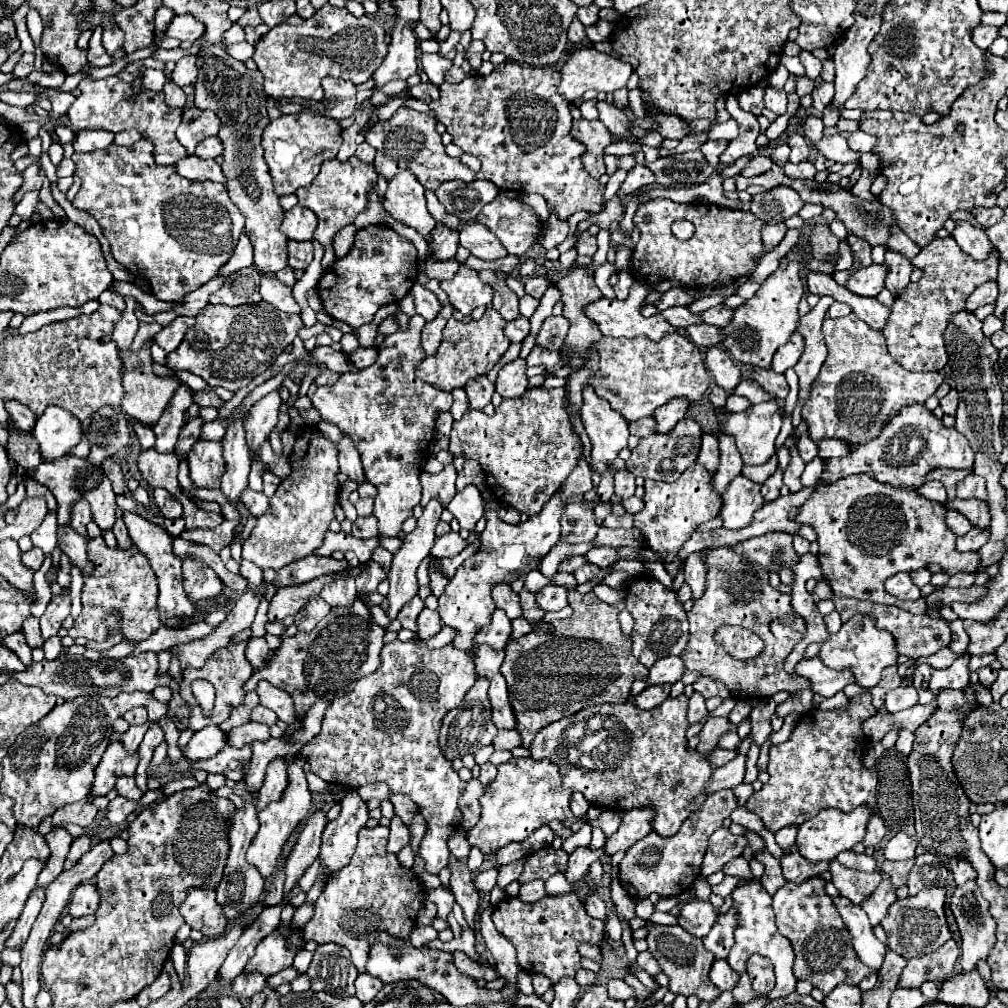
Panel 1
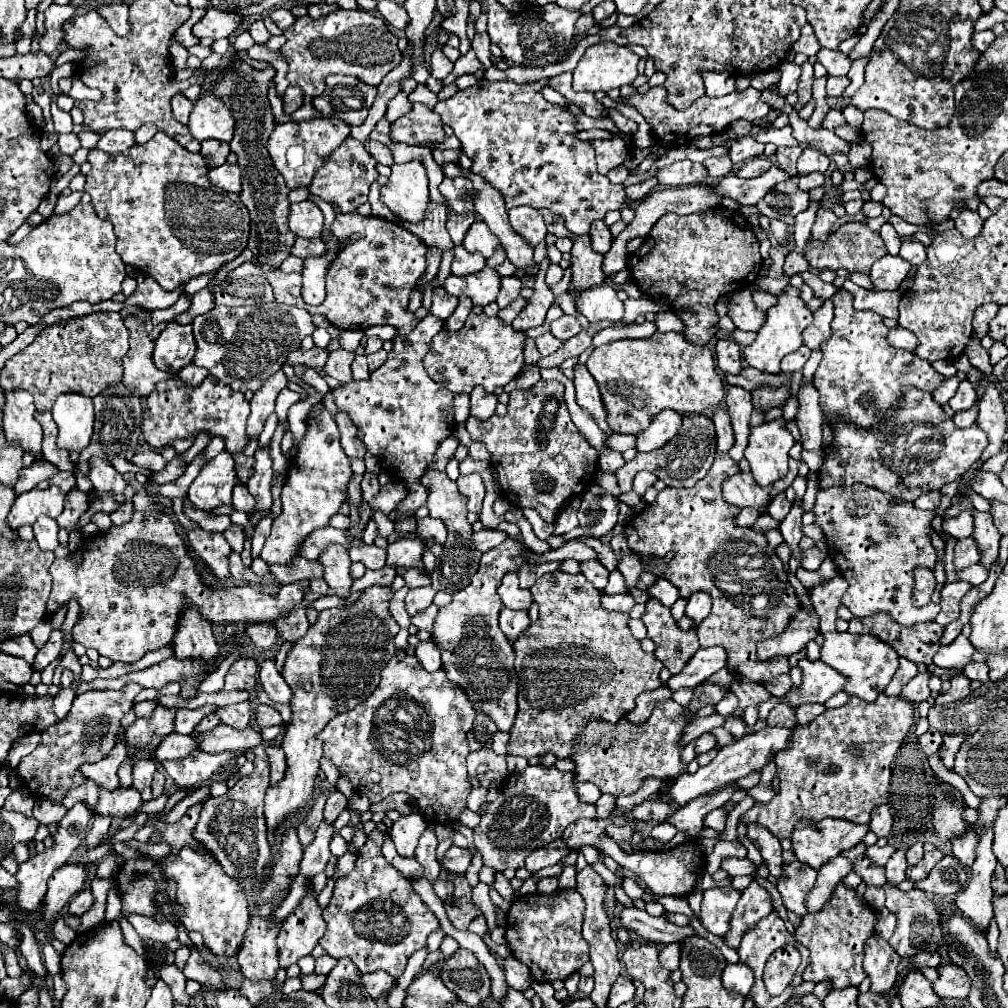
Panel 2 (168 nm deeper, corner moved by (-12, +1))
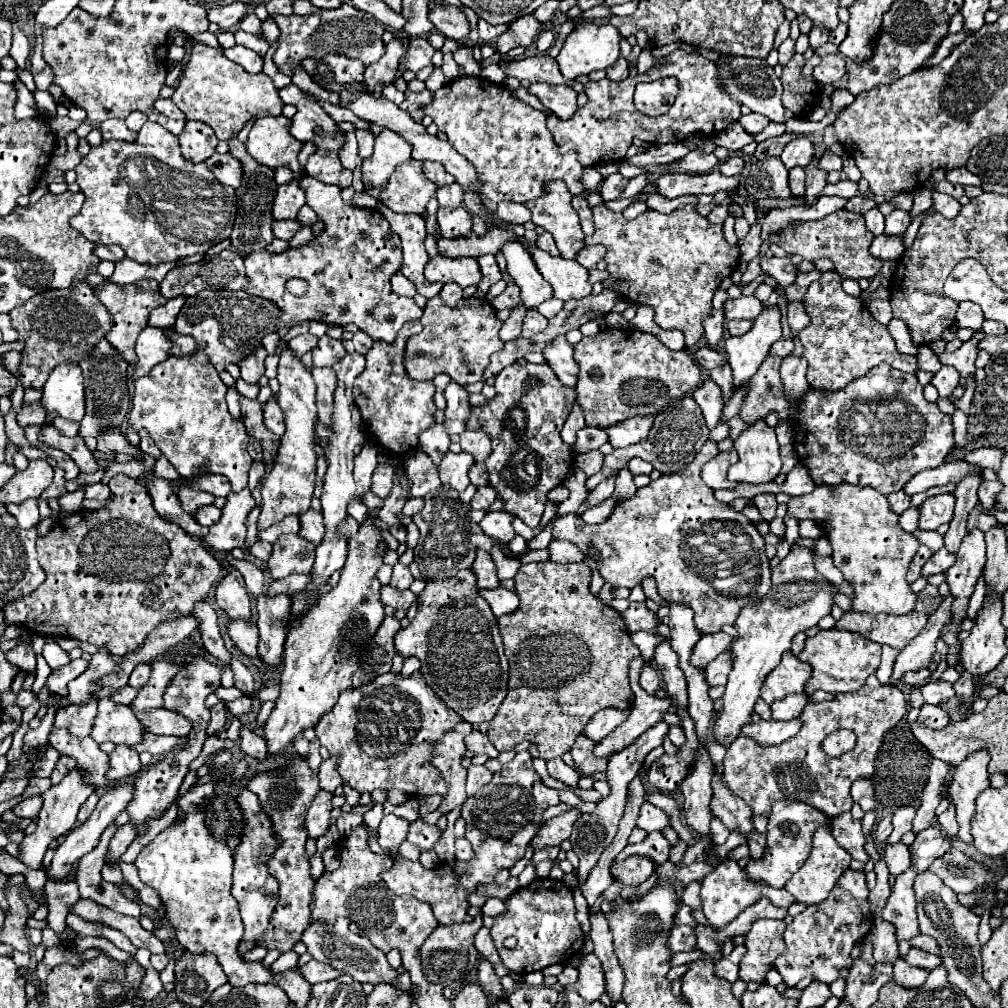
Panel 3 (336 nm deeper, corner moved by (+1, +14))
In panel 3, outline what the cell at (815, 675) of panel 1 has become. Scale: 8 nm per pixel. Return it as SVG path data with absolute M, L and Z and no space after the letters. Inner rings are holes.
M786 652L782 656L782 662L764 680L760 690L762 700L772 704L776 700L786 698L788 694L804 692L810 672L812 668L806 662L800 662L792 652Z

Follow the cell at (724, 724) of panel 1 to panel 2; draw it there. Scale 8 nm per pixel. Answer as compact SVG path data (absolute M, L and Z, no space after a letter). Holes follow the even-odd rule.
M703 733L695 743L695 753L705 753L717 745L717 737L713 733Z

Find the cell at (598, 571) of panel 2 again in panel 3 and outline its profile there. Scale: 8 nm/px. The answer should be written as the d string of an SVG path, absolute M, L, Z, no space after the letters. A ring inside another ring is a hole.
M552 540L548 544L548 554L552 562L564 562L564 560L582 562L584 560L584 554L580 554L572 542L564 542L564 540Z

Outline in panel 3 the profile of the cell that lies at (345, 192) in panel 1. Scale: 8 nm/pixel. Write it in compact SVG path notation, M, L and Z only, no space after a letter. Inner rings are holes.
M288 84L288 86L280 88L278 96L284 104L294 104L298 108L298 112L292 118L292 126L290 126L292 136L298 138L298 140L312 140L318 146L318 152L312 154L306 162L306 174L312 176L312 178L318 178L324 184L336 184L340 188L350 186L352 184L352 172L342 168L340 158L338 158L338 148L344 142L344 132L340 132L336 128L336 122L322 110L322 106L316 100L312 100L308 94L300 92L300 88L296 88L294 84Z

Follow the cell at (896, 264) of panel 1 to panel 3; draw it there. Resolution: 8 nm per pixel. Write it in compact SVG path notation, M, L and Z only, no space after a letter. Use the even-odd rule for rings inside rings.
M892 210L888 216L886 216L886 234L888 236L898 236L898 234L904 234L908 224L912 222L910 214L906 210Z

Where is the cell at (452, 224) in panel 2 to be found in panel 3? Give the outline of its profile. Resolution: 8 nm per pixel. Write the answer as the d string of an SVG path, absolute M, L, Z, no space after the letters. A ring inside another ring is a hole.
M454 182L450 186L440 186L436 196L438 196L438 202L442 208L456 208L456 206L462 206L462 194L464 190Z

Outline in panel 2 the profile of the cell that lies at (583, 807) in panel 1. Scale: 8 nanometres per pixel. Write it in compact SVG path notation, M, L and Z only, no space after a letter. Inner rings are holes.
M575 781L575 785L577 785L577 795L579 795L579 799L583 803L595 803L601 797L601 791L595 785L591 785L591 783Z

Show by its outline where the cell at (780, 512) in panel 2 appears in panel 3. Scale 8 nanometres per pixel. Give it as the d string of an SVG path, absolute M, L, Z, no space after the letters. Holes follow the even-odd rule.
M756 494L752 498L752 504L760 510L762 520L770 522L774 518L774 514L776 514L776 498L774 498L774 494Z

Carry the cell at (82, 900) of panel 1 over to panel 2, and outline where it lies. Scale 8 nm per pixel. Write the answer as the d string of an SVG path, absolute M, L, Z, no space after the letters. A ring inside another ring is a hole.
M83 889L81 893L77 893L77 897L73 897L73 901L69 903L69 913L81 917L85 911L89 911L93 907L93 893L91 889Z

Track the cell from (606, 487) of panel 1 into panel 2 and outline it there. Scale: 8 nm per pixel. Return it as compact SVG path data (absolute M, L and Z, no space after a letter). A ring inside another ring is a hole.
M685 415L683 417L683 427L673 437L673 441L665 443L661 449L649 451L649 453L637 453L635 459L627 461L621 469L617 469L615 477L619 481L621 493L631 491L633 487L633 477L639 471L651 471L659 479L663 479L671 487L693 487L699 479L703 479L713 463L715 457L715 427L711 417L707 415Z

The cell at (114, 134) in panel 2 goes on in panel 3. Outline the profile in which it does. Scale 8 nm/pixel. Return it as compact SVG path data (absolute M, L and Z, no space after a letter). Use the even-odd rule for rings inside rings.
M104 120L100 124L100 130L102 130L102 136L104 140L120 140L120 142L132 142L136 140L136 132L128 130L124 120Z

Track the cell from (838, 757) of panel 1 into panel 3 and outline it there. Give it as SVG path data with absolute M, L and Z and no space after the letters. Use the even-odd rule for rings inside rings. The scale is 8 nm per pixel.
M876 674L868 676L864 686L854 694L836 694L832 702L808 704L804 708L804 726L800 732L780 744L762 748L756 740L740 734L738 740L726 750L724 756L724 782L740 796L754 814L768 816L776 800L800 800L812 808L834 818L836 814L850 812L854 800L850 786L858 778L870 778L874 772L874 758L880 748L882 736L906 716L904 694L894 686L884 686ZM840 728L856 734L858 744L840 758L828 758L820 748L822 740Z

